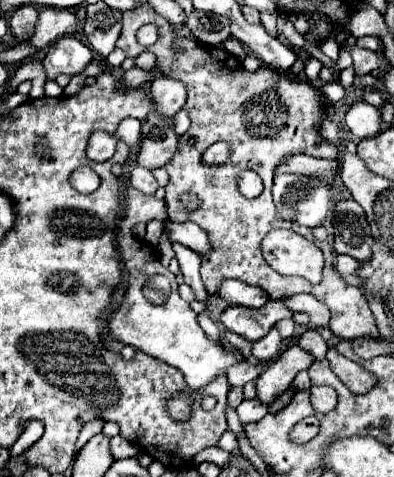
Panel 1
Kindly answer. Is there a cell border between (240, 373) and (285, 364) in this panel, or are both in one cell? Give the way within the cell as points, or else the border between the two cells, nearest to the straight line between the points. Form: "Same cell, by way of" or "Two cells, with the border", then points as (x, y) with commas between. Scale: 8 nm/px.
Two cells, with the border (255, 381), (266, 370), (266, 363)

